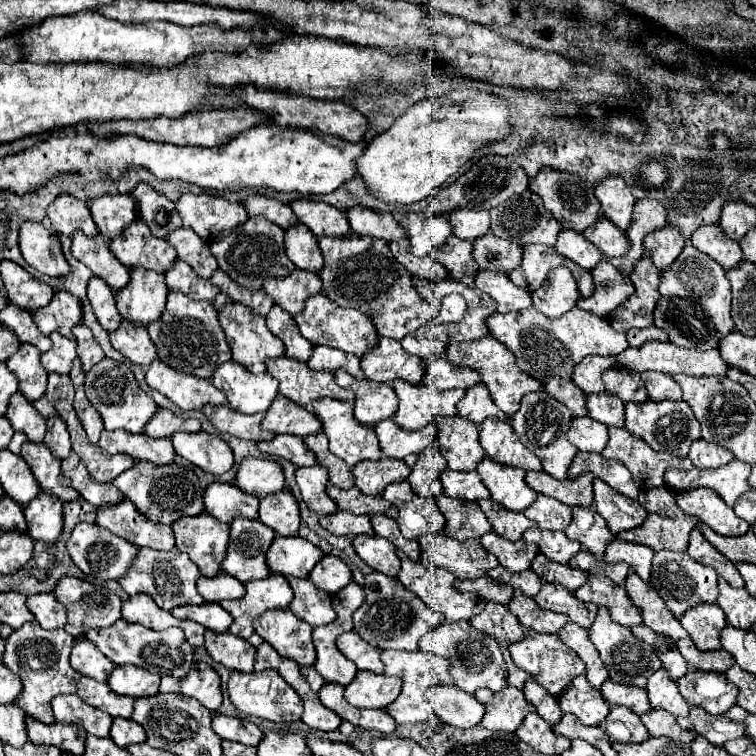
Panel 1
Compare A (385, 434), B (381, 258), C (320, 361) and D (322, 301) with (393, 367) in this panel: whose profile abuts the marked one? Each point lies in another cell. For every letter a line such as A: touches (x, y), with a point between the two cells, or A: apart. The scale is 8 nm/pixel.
A: apart
B: touches (390, 337)
C: touches (361, 368)
D: touches (372, 348)

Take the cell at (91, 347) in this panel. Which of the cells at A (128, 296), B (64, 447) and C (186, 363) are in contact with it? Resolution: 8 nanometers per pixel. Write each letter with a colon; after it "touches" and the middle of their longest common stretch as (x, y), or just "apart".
A: apart
B: apart
C: apart

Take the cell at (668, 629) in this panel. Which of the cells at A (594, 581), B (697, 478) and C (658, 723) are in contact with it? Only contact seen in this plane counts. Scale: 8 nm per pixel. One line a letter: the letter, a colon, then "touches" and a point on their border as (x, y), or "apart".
A: touches (633, 603)
B: apart
C: apart

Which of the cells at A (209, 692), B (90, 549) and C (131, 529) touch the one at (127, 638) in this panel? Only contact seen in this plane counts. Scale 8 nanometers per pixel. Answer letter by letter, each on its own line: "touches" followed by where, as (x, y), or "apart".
A: touches (181, 677)
B: apart
C: apart

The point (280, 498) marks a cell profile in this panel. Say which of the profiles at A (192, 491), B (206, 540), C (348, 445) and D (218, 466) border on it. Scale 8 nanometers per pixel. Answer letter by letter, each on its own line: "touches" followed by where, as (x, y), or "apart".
A: apart
B: apart
C: apart
D: apart

